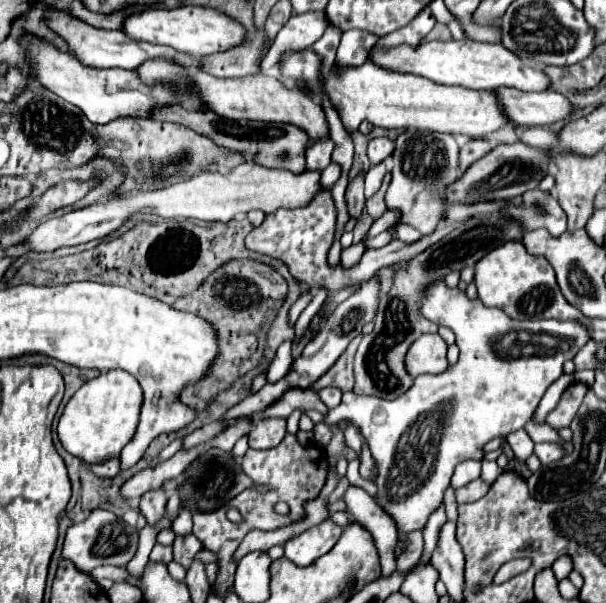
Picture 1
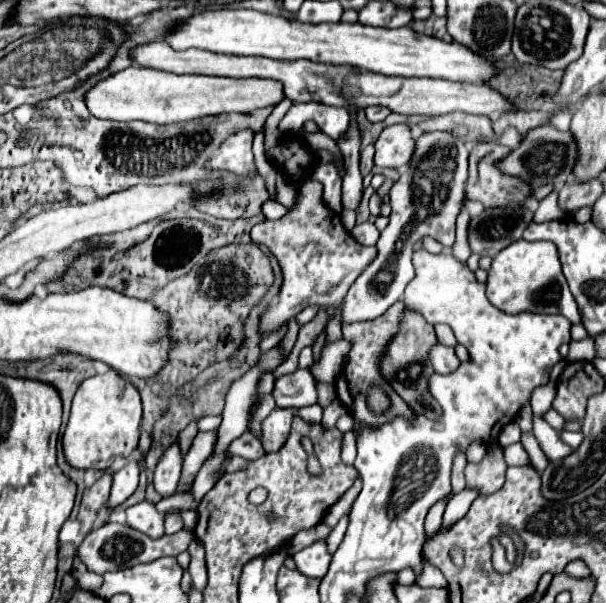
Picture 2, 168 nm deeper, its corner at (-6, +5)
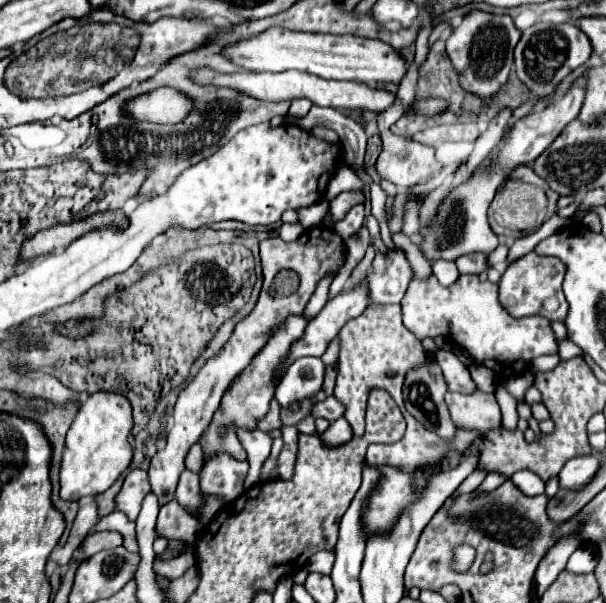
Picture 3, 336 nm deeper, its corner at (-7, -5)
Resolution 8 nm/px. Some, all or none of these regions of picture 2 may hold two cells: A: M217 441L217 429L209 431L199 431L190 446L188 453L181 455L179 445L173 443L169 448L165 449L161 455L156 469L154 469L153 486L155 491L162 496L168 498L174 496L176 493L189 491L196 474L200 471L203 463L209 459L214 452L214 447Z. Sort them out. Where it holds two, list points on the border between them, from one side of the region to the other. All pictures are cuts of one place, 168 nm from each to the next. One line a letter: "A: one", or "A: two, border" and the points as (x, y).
A: two, border (183, 455), (180, 474), (177, 492)

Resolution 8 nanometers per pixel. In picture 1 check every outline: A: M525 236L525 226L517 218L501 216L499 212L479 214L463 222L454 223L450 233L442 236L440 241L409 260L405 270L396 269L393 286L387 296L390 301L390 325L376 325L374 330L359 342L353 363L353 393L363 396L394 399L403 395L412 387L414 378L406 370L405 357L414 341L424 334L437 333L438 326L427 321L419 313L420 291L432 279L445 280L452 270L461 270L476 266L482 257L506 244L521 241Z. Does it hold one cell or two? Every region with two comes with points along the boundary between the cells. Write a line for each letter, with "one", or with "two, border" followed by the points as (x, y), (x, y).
A: one

